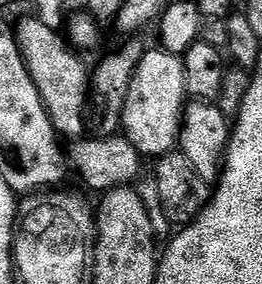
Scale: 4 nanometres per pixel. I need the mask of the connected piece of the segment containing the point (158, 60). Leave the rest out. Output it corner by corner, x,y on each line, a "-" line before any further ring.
162,48
148,49
129,84
123,105
122,133
141,155
158,160
176,149
179,127
183,124
183,112
188,102
184,59

